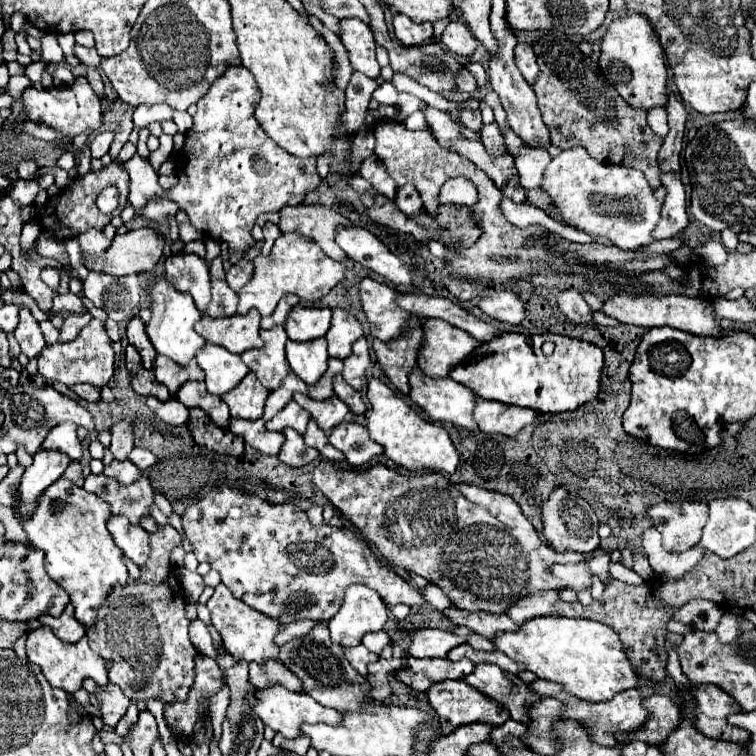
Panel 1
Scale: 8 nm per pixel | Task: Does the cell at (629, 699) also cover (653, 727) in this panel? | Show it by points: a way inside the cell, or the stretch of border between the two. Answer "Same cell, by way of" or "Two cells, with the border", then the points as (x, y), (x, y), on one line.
Two cells, with the border (617, 746), (615, 737), (617, 731), (632, 733), (646, 722), (647, 710), (642, 706), (643, 699)

